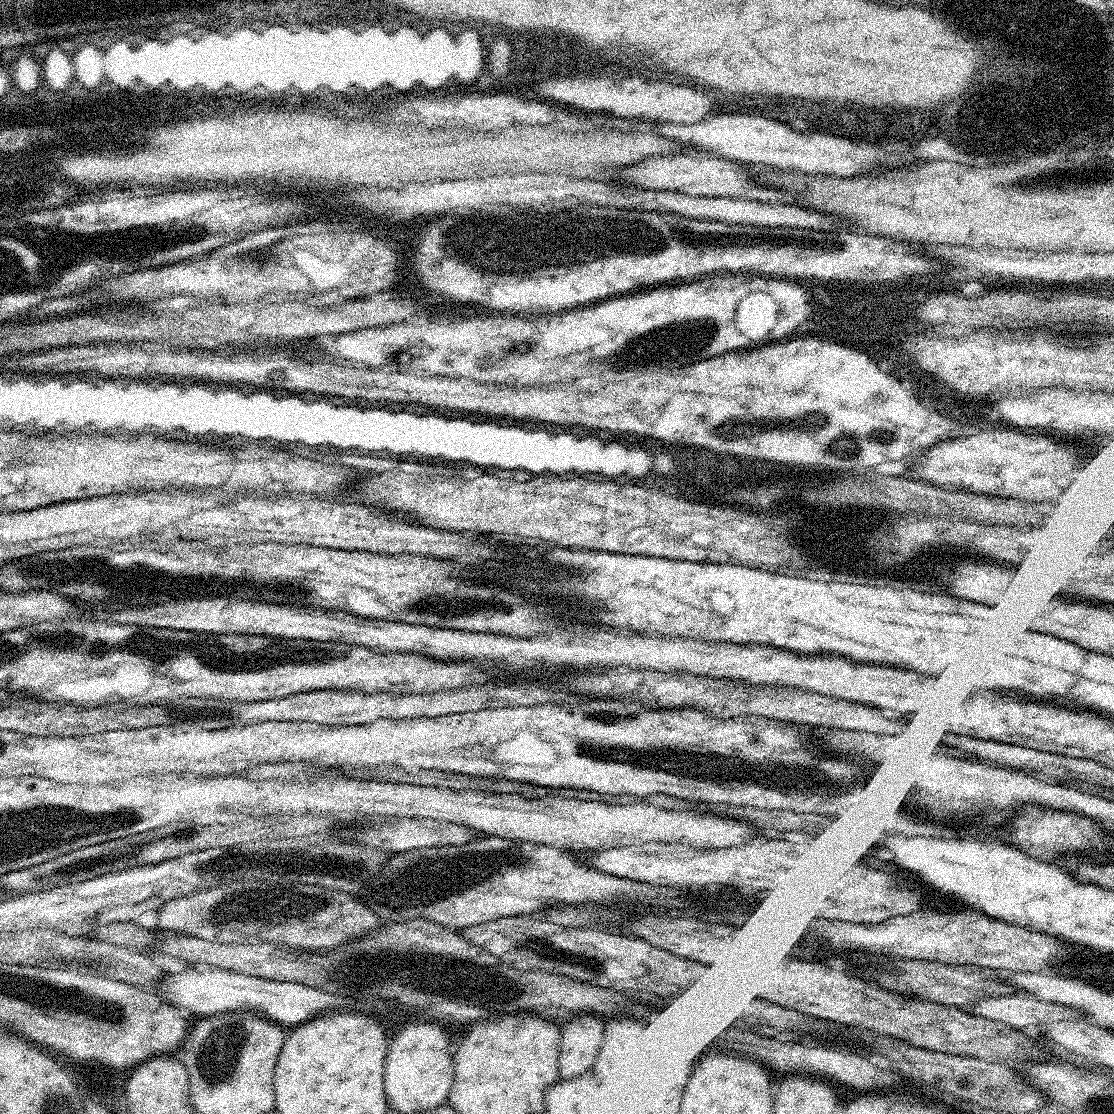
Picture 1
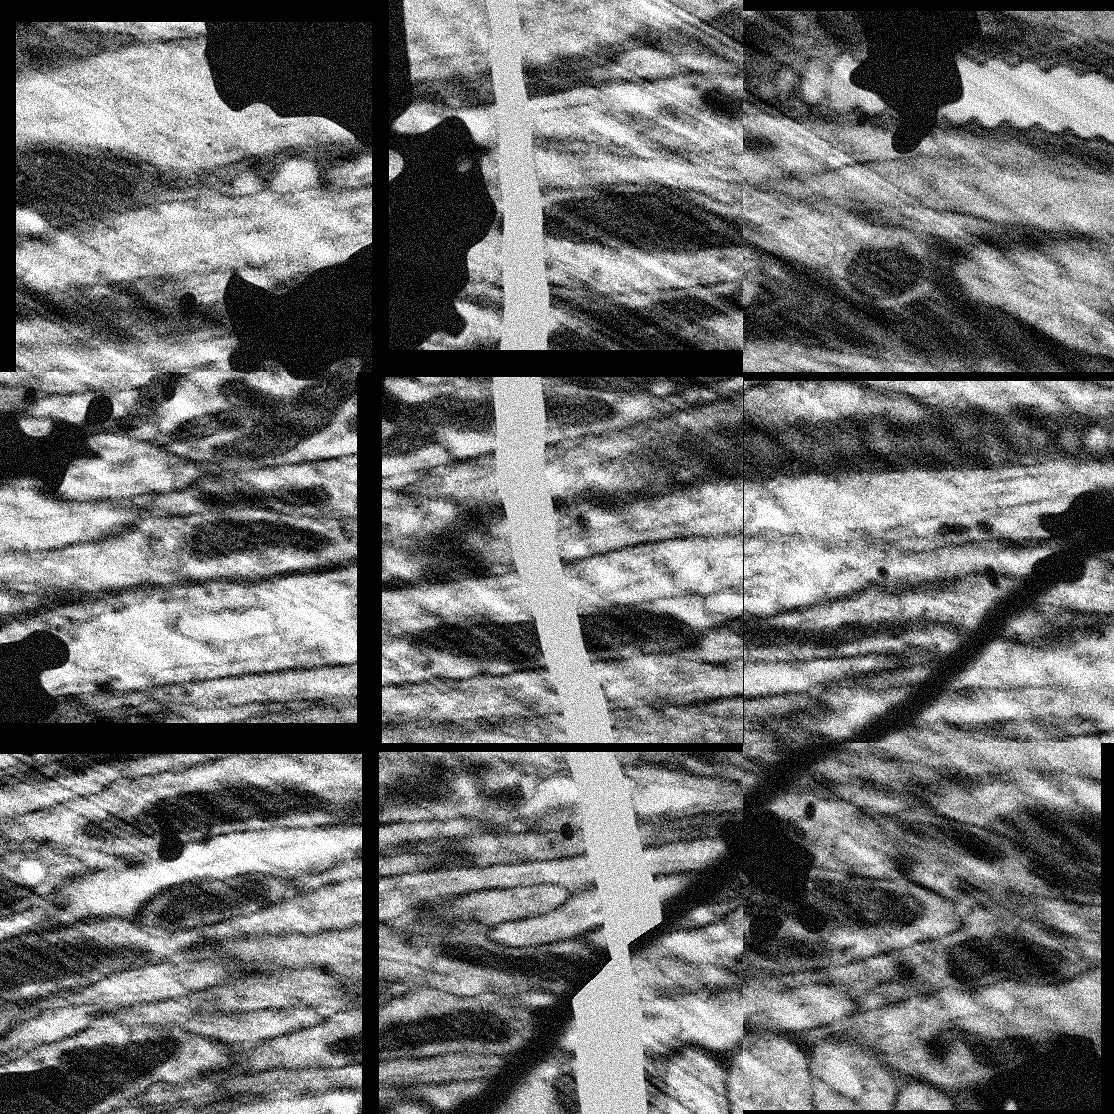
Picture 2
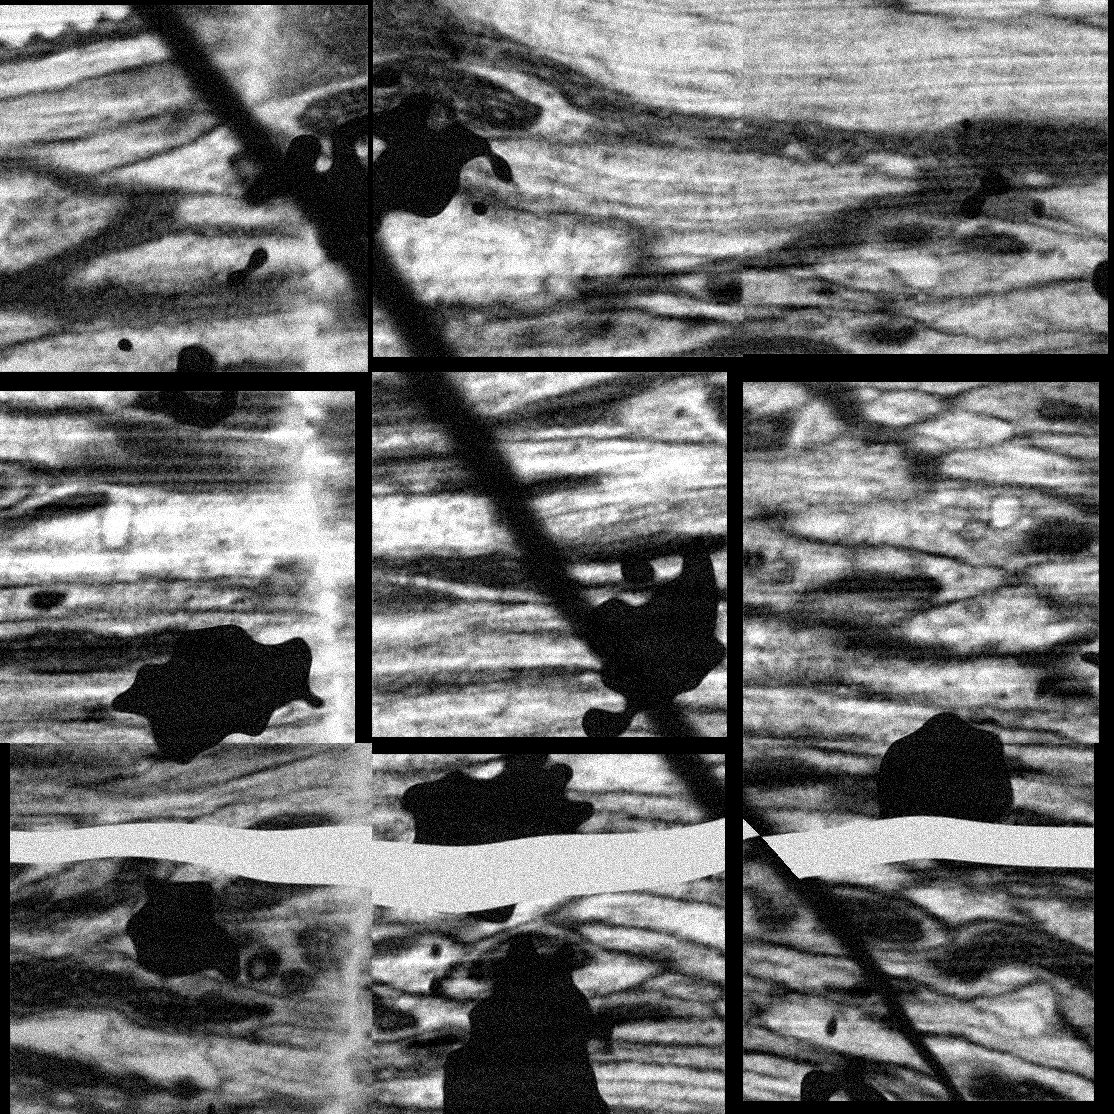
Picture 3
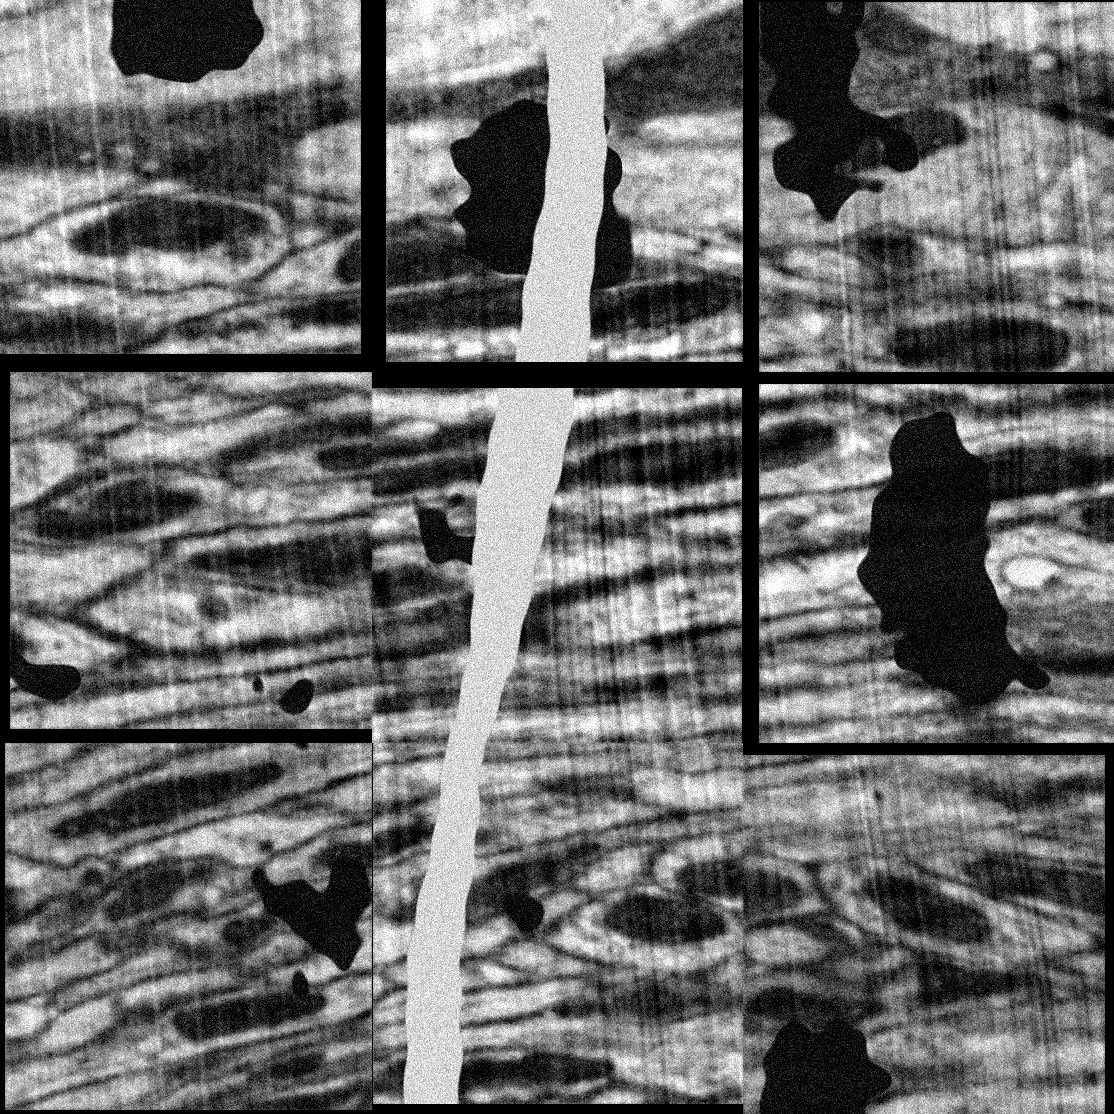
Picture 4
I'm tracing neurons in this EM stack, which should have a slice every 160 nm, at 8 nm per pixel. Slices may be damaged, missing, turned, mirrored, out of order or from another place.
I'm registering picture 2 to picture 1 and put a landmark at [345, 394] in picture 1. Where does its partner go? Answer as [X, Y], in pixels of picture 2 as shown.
[805, 411]

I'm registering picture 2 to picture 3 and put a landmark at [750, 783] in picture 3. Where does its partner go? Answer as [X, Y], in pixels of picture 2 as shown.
[285, 805]

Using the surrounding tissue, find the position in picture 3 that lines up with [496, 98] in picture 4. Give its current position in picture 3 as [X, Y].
[592, 98]

